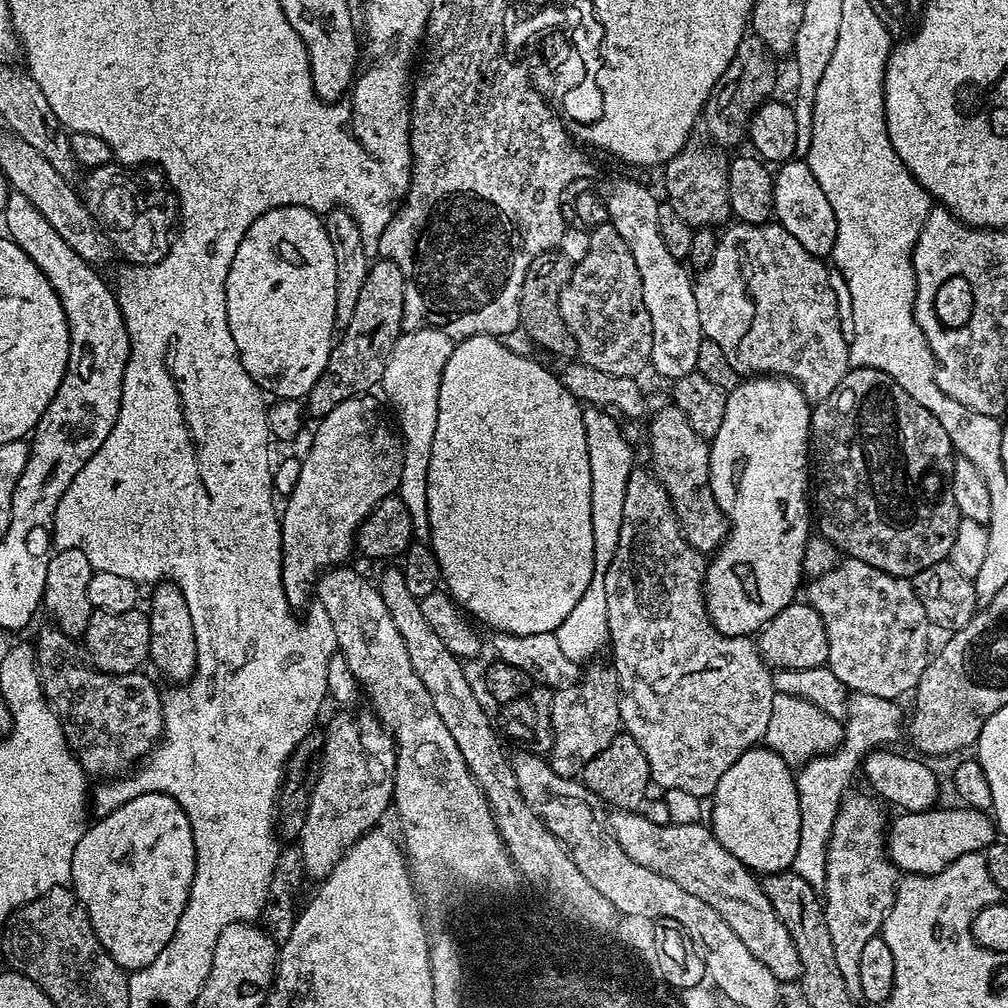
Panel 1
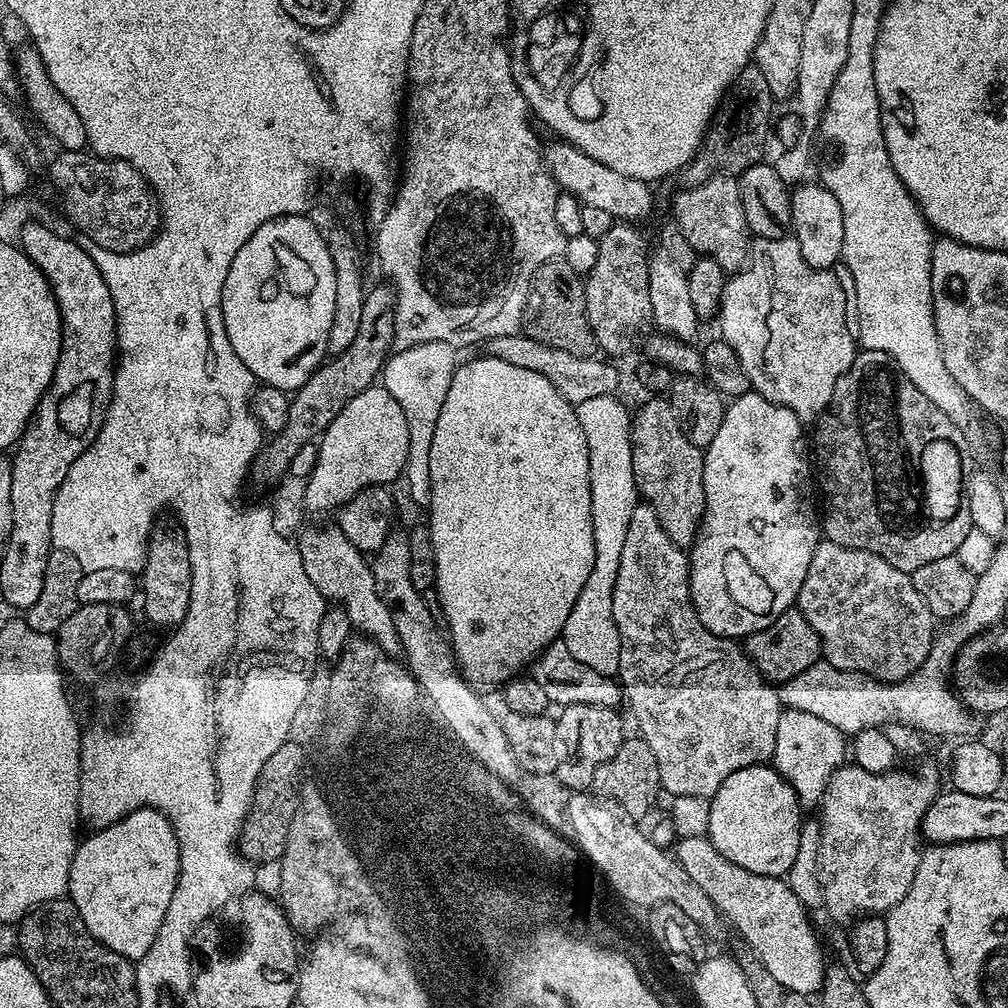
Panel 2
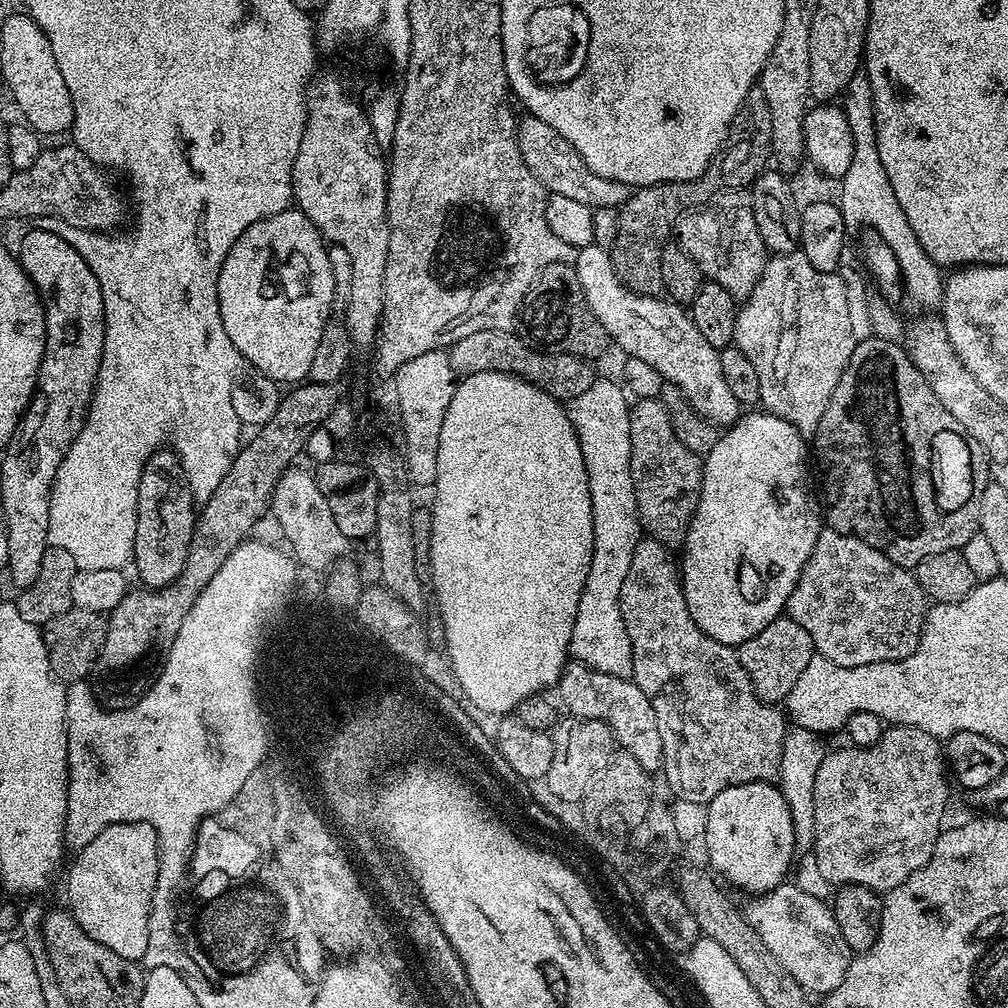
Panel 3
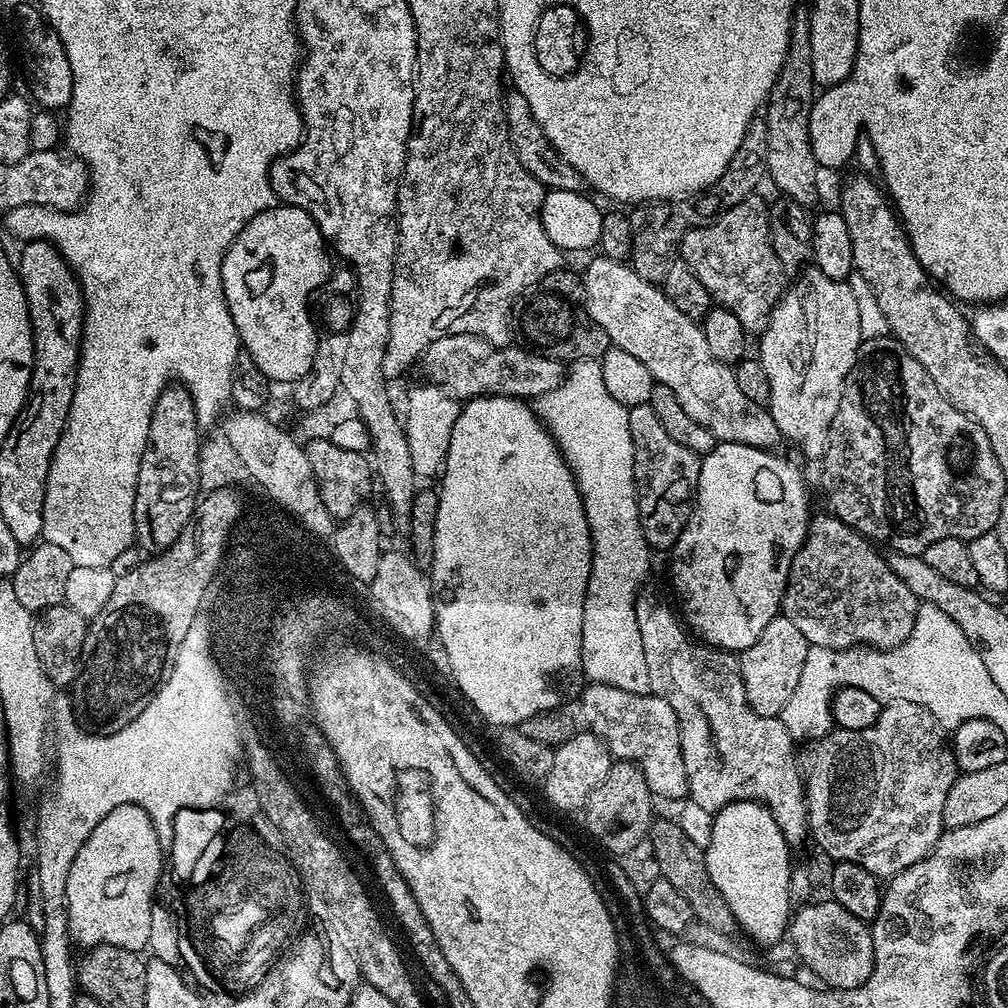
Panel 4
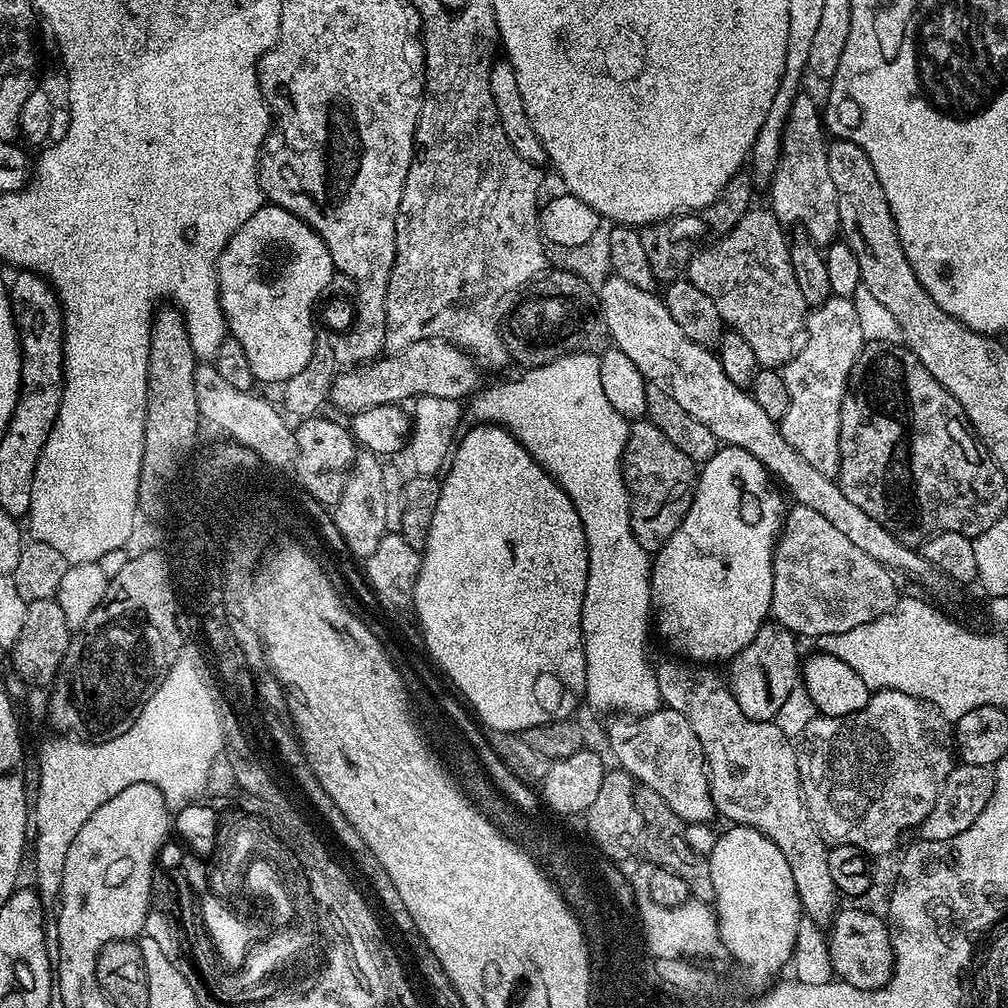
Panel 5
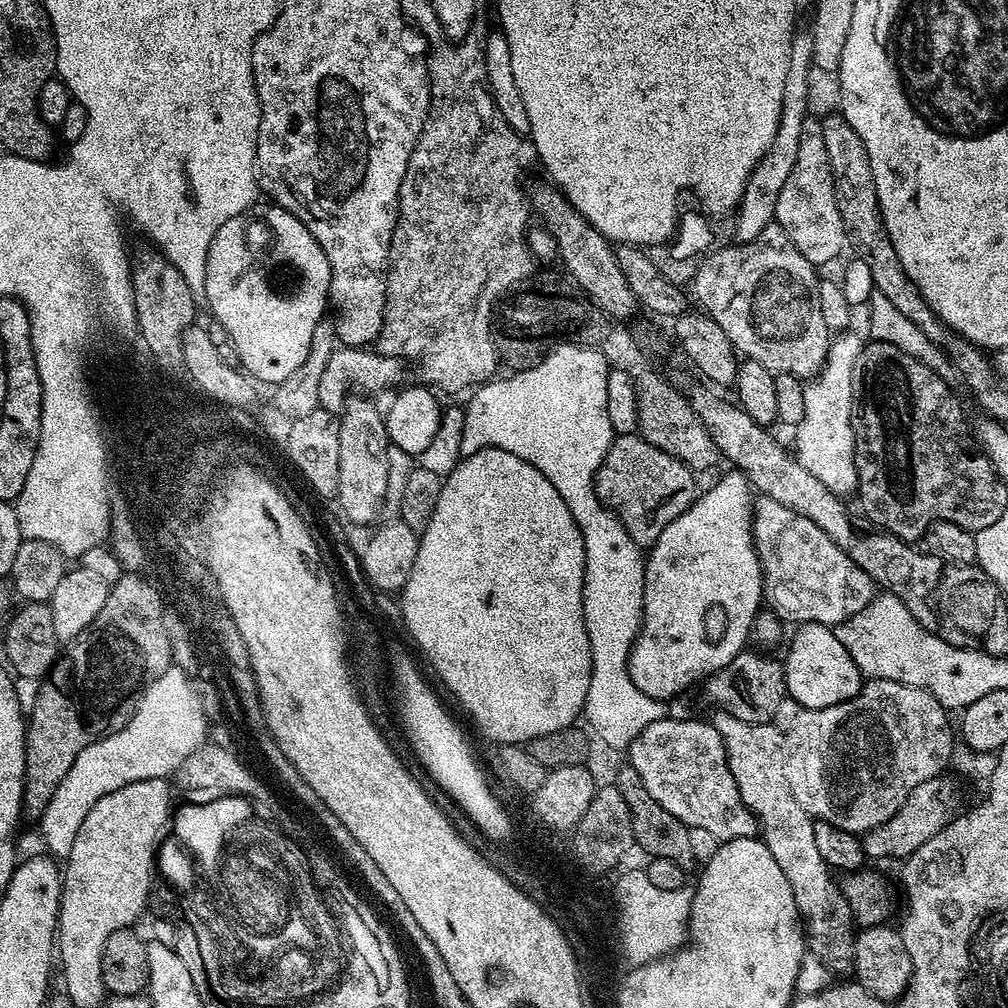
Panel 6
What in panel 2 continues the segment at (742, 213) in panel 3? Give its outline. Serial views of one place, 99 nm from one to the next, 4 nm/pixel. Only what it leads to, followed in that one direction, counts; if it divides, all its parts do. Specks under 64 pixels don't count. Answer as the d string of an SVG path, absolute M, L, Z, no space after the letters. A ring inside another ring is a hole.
M711 176L693 188L680 188L672 200L671 219L676 229L700 256L709 256L731 274L744 267L750 255L750 233L742 214L740 181L735 176Z

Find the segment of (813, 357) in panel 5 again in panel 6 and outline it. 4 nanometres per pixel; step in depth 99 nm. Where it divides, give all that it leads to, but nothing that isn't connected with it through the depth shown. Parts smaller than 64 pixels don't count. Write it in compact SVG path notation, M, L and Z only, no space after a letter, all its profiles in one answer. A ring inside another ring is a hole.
M844 330L839 333L840 336L831 341L828 345L828 357L824 359L824 367L820 369L819 374L811 377L804 384L804 417L800 424L795 425L796 448L794 455L796 461L826 490L830 490L834 495L841 498L848 498L848 495L855 493L858 488L858 470L856 469L856 455L854 454L854 430L852 429L852 383L854 382L854 362L858 354L863 350L865 341L860 340L860 336L853 330Z

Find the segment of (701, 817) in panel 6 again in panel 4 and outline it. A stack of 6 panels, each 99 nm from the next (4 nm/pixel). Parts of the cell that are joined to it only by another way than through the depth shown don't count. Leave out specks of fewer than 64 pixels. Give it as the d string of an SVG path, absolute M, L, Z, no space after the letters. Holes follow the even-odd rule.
M589 683L587 687L588 689L580 696L584 716L588 719L587 727L603 738L616 760L629 760L631 764L640 767L653 797L665 796L668 800L683 801L688 796L688 779L684 759L680 753L678 718L674 710L670 710L670 702L666 702L661 696L630 694L630 690L618 690L605 684Z

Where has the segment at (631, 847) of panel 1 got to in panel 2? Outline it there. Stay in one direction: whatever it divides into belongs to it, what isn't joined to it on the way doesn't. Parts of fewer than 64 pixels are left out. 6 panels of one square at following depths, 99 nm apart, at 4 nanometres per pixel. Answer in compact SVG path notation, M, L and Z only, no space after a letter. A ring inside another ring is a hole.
M707 835L686 837L678 844L680 845L674 849L676 861L682 866L682 870L686 870L686 874L690 874L690 878L694 878L694 882L698 882L698 886L702 886L702 894L706 894L706 898L714 902L721 917L727 923L729 920L736 927L737 934L752 947L751 955L760 960L762 966L770 970L770 974L778 982L782 982L782 986L786 986L786 990L794 990L806 997L819 993L820 985L824 983L826 959L824 960L824 952L820 949L820 940L808 921L809 909L796 897L790 885L779 876L763 876L750 870L742 870L742 866L734 866L734 862L718 854Z

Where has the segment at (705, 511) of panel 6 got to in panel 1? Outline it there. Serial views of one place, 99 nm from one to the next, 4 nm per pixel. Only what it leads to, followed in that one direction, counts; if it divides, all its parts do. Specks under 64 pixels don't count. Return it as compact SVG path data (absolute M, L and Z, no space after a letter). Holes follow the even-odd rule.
M753 375L751 378L741 379L740 383L728 393L726 415L722 418L722 426L718 426L718 434L711 437L708 453L710 454L710 490L712 497L718 502L724 516L728 519L728 536L723 544L716 549L714 555L707 561L704 569L704 605L708 617L712 619L712 627L717 628L723 636L751 637L759 633L774 614L778 614L797 599L796 591L800 588L800 576L805 575L804 551L813 531L814 524L808 521L810 516L810 433L812 431L812 408L810 402L802 394L802 390L793 380L786 380L783 376Z

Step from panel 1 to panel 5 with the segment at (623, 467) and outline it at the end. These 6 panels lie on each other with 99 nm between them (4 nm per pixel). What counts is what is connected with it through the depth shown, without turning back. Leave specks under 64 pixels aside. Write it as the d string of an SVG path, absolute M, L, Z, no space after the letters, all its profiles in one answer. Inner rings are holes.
M574 352L567 356L557 356L547 362L528 369L532 374L532 436L524 436L520 444L536 461L551 474L562 486L562 490L574 502L574 510L578 510L578 518L582 518L582 530L586 534L588 547L588 577L586 578L586 594L582 606L582 634L584 635L584 653L586 654L586 704L597 708L600 712L616 712L612 714L627 714L635 718L644 716L647 712L656 712L662 706L660 691L653 665L648 665L648 628L650 632L650 617L653 615L652 606L652 578L650 575L650 553L638 546L638 538L634 538L634 530L630 526L630 510L632 497L628 494L628 487L624 481L622 461L624 447L628 441L629 421L622 414L618 414L606 400L599 378L600 361L593 353Z

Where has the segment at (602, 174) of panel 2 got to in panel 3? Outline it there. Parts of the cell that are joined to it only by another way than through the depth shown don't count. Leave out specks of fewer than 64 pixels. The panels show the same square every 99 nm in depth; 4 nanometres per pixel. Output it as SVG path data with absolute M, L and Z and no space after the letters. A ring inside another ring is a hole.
M521 115L516 126L516 141L522 162L526 162L526 170L530 170L530 174L534 174L534 178L538 178L538 182L542 182L542 186L550 194L582 202L593 210L619 209L630 195L628 185L614 182L614 178L602 178L602 174L594 174L594 170L590 170L586 162L582 162L578 150L574 150L570 142L566 142L566 138L562 138L562 134L558 134L558 130L550 126L550 122L542 122L542 118Z

